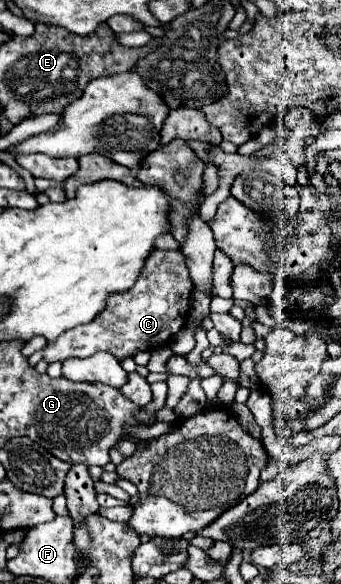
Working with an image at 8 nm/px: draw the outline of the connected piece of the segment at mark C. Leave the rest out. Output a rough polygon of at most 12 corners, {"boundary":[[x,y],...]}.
{"boundary":[[153,249],[133,289],[43,357],[123,359],[185,325],[193,283],[181,251]]}

